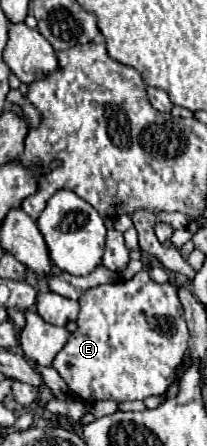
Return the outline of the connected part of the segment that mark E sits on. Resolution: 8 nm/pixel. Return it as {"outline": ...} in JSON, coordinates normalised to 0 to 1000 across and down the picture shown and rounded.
{"outline":[[[734,590],[696,594],[676,612],[657,612],[618,630],[473,639],[425,648],[386,666],[386,706],[367,715],[377,738],[338,747],[300,787],[261,800],[251,823],[319,854],[348,886],[444,908],[454,899],[696,899],[725,886],[792,886],[812,863],[831,859],[831,841],[850,823],[879,814],[899,774],[908,774],[908,738],[879,711],[879,679],[860,670],[850,635],[754,635],[715,603]]]}

